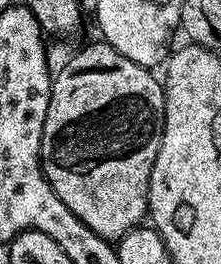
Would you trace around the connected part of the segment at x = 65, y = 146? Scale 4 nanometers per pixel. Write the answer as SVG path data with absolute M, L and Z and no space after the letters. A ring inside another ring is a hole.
M96 41L89 43L82 51L77 51L61 67L61 72L53 75L53 88L51 89L51 101L47 109L47 121L43 121L43 137L41 138L41 172L45 174L45 180L55 189L59 201L79 217L87 229L91 229L99 237L116 241L124 237L132 227L138 226L146 218L149 210L149 182L151 181L151 169L155 165L155 157L159 153L161 138L165 132L165 89L160 78L157 79L152 70L147 67L135 65L135 61L127 61L123 53L119 53L110 43Z

